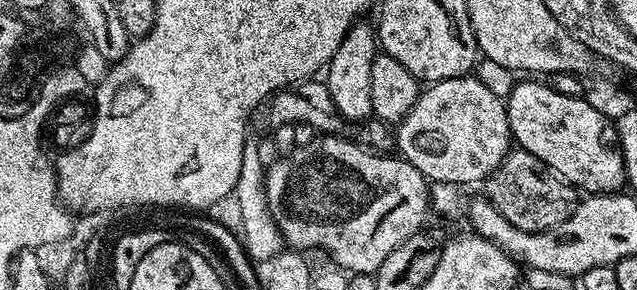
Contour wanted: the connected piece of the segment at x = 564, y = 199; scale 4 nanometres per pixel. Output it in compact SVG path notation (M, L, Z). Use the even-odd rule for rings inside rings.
M512 148L508 150L505 160L485 180L485 196L521 232L541 232L569 220L573 216L581 198L571 183L566 182L556 170L550 170L537 156L528 150Z

